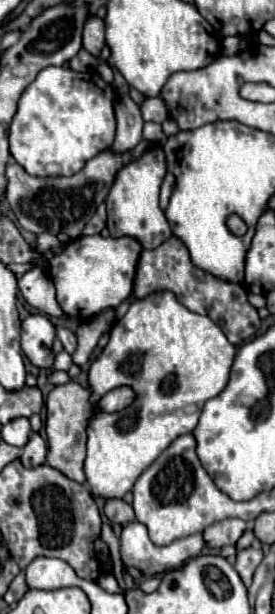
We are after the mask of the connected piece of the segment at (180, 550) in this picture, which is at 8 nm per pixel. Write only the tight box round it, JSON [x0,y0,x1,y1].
[120,520,206,576]

